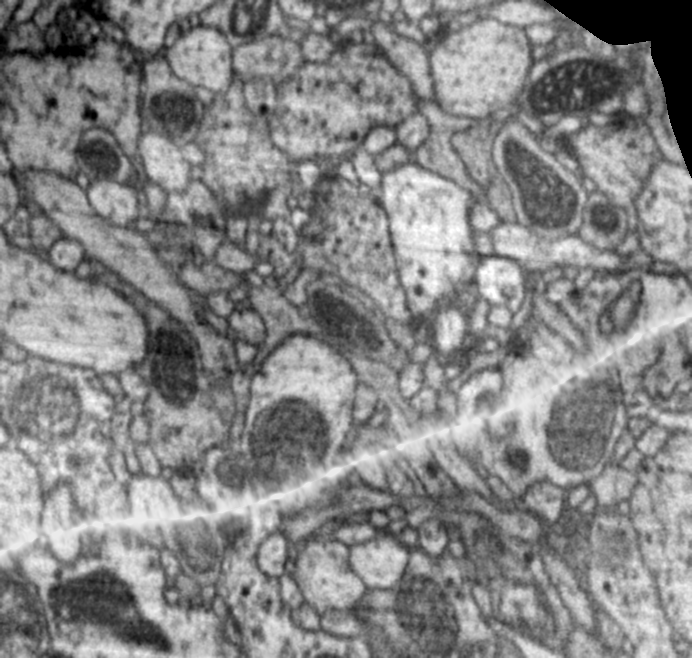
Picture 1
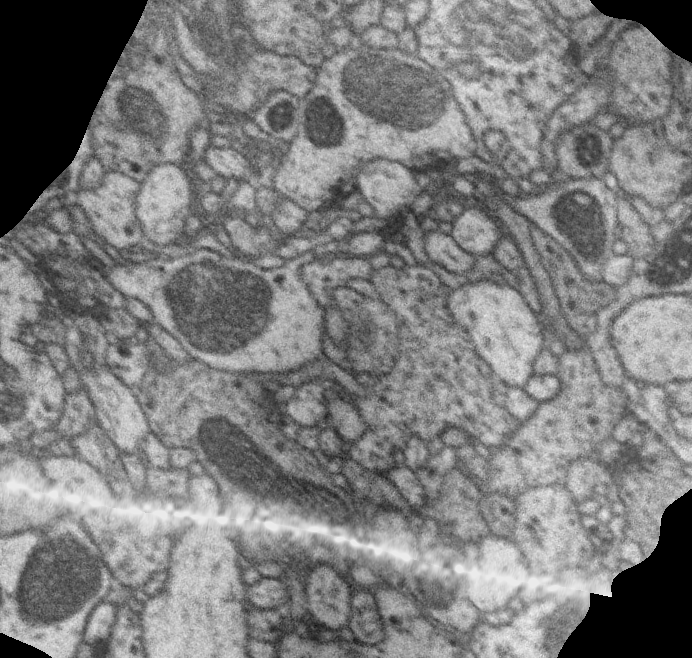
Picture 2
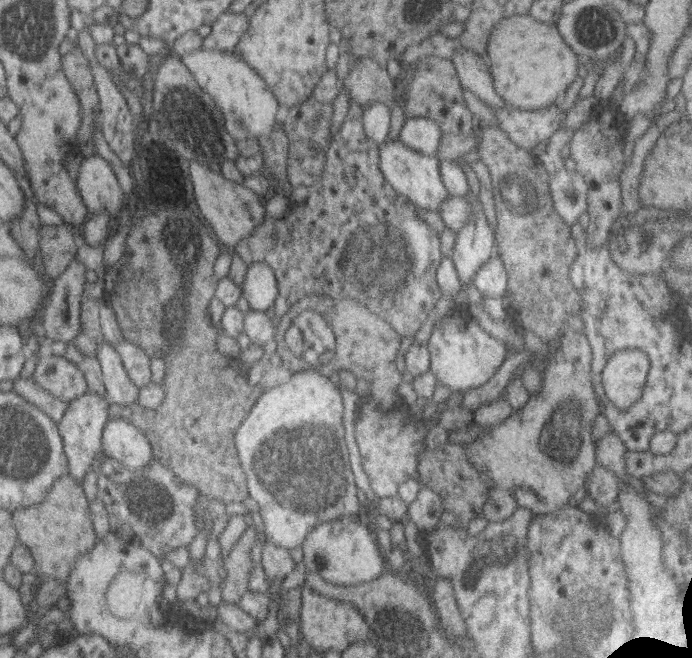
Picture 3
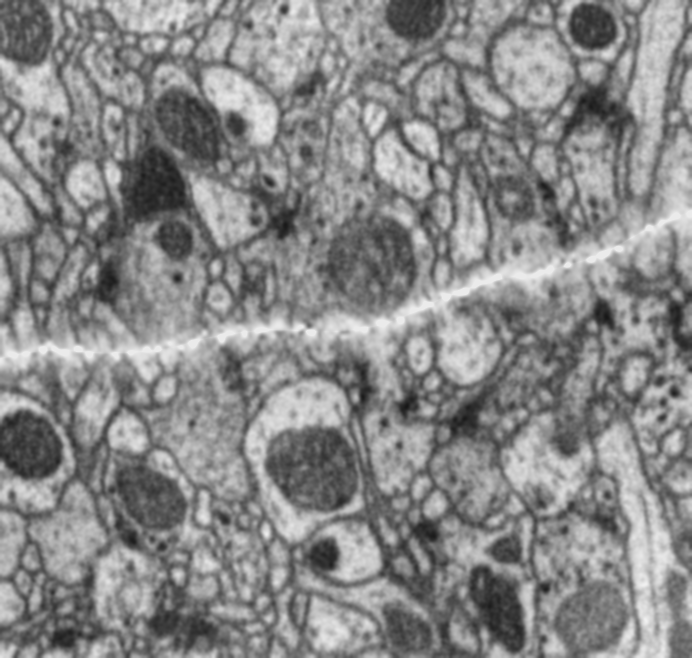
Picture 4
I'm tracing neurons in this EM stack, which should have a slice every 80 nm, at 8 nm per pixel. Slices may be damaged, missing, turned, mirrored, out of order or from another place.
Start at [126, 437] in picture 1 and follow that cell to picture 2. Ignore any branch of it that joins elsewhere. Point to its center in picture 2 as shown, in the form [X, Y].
[172, 479]

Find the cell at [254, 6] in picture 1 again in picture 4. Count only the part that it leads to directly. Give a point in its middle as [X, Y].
[221, 33]

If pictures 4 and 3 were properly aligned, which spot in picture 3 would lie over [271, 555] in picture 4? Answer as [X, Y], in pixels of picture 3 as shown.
[264, 556]

